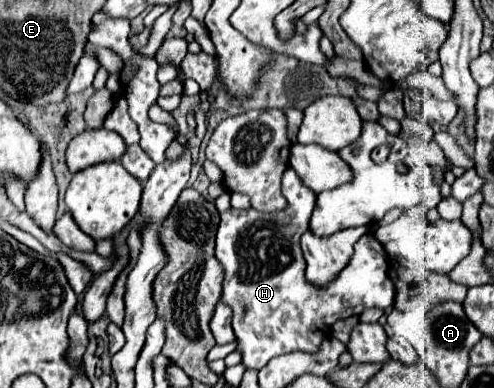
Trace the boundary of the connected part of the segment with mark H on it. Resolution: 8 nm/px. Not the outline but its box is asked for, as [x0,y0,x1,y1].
[214,167,394,369]

